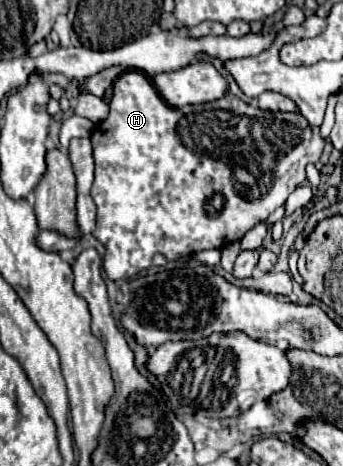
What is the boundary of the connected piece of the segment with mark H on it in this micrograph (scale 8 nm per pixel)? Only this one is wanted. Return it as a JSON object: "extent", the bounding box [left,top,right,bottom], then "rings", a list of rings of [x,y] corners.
{"extent":[91,71,324,281],"rings":[[[126,71],[114,81],[114,93],[110,99],[110,115],[102,123],[98,123],[92,131],[92,149],[94,149],[96,171],[94,171],[91,196],[98,207],[98,225],[96,225],[94,237],[106,247],[102,265],[104,265],[108,279],[118,281],[118,279],[134,279],[140,273],[144,273],[152,265],[154,253],[162,253],[168,259],[178,259],[182,255],[192,255],[192,253],[198,253],[204,249],[220,249],[222,243],[240,241],[256,223],[266,221],[274,209],[284,205],[288,195],[296,187],[300,187],[300,183],[306,181],[304,169],[308,163],[316,163],[320,159],[320,155],[324,151],[324,139],[320,137],[318,129],[312,129],[308,125],[308,121],[304,121],[304,117],[300,117],[300,113],[296,113],[296,111],[294,113],[262,111],[258,107],[244,103],[230,91],[220,99],[220,103],[210,101],[204,105],[186,105],[182,109],[172,109],[166,101],[162,101],[162,97],[156,93],[154,85],[150,83],[148,77],[144,77],[144,73]]]}

